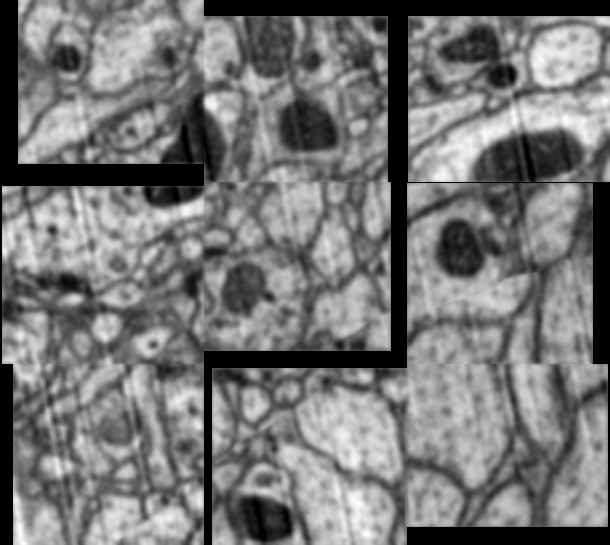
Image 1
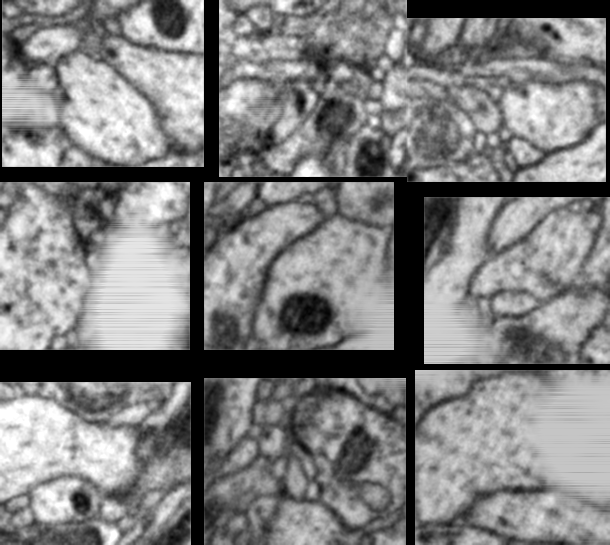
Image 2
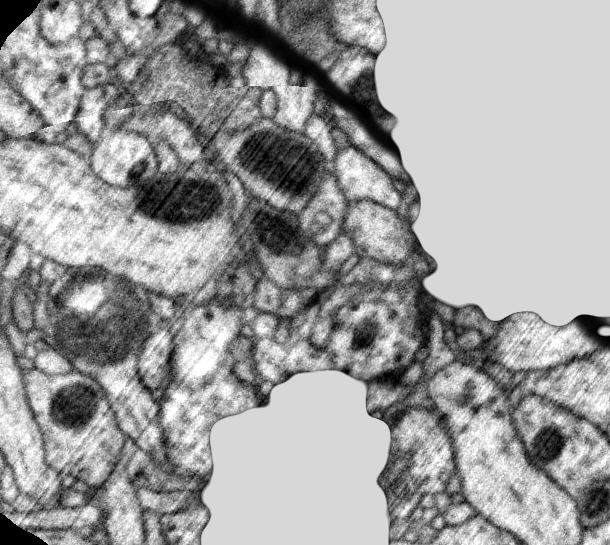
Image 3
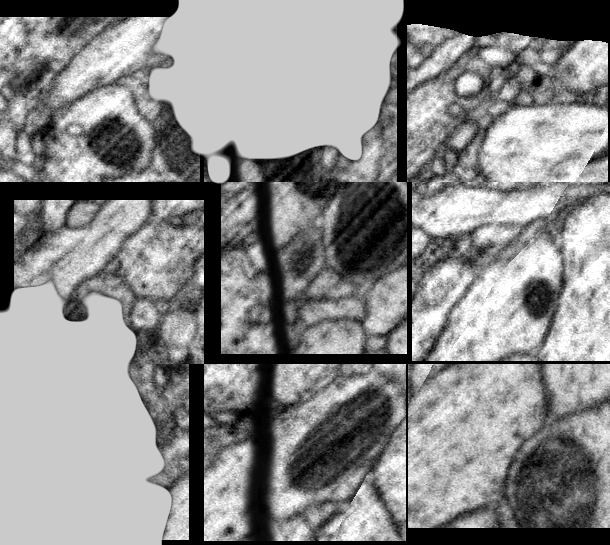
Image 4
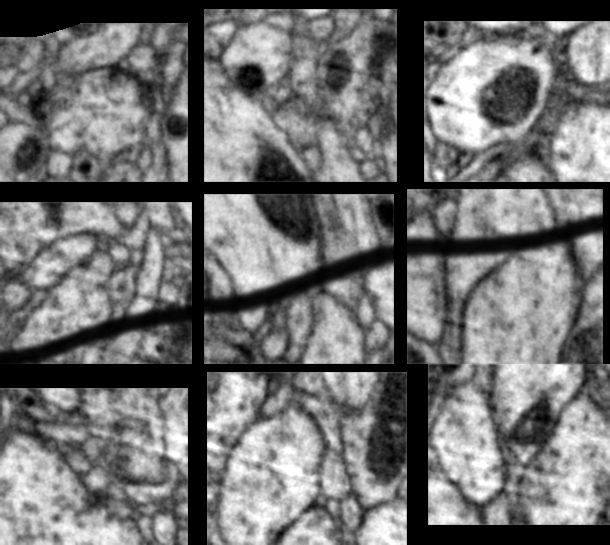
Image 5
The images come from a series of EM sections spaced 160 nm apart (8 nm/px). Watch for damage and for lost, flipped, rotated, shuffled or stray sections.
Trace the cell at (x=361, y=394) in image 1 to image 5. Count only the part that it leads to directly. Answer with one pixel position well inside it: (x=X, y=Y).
(x=402, y=536)

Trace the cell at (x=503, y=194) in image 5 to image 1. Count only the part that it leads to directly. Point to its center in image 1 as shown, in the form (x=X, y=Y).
(x=439, y=280)

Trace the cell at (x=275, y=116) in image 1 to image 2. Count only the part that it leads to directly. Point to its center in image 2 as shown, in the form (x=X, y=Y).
(x=174, y=544)

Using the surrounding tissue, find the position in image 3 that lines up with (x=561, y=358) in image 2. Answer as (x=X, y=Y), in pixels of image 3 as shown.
(x=121, y=329)

